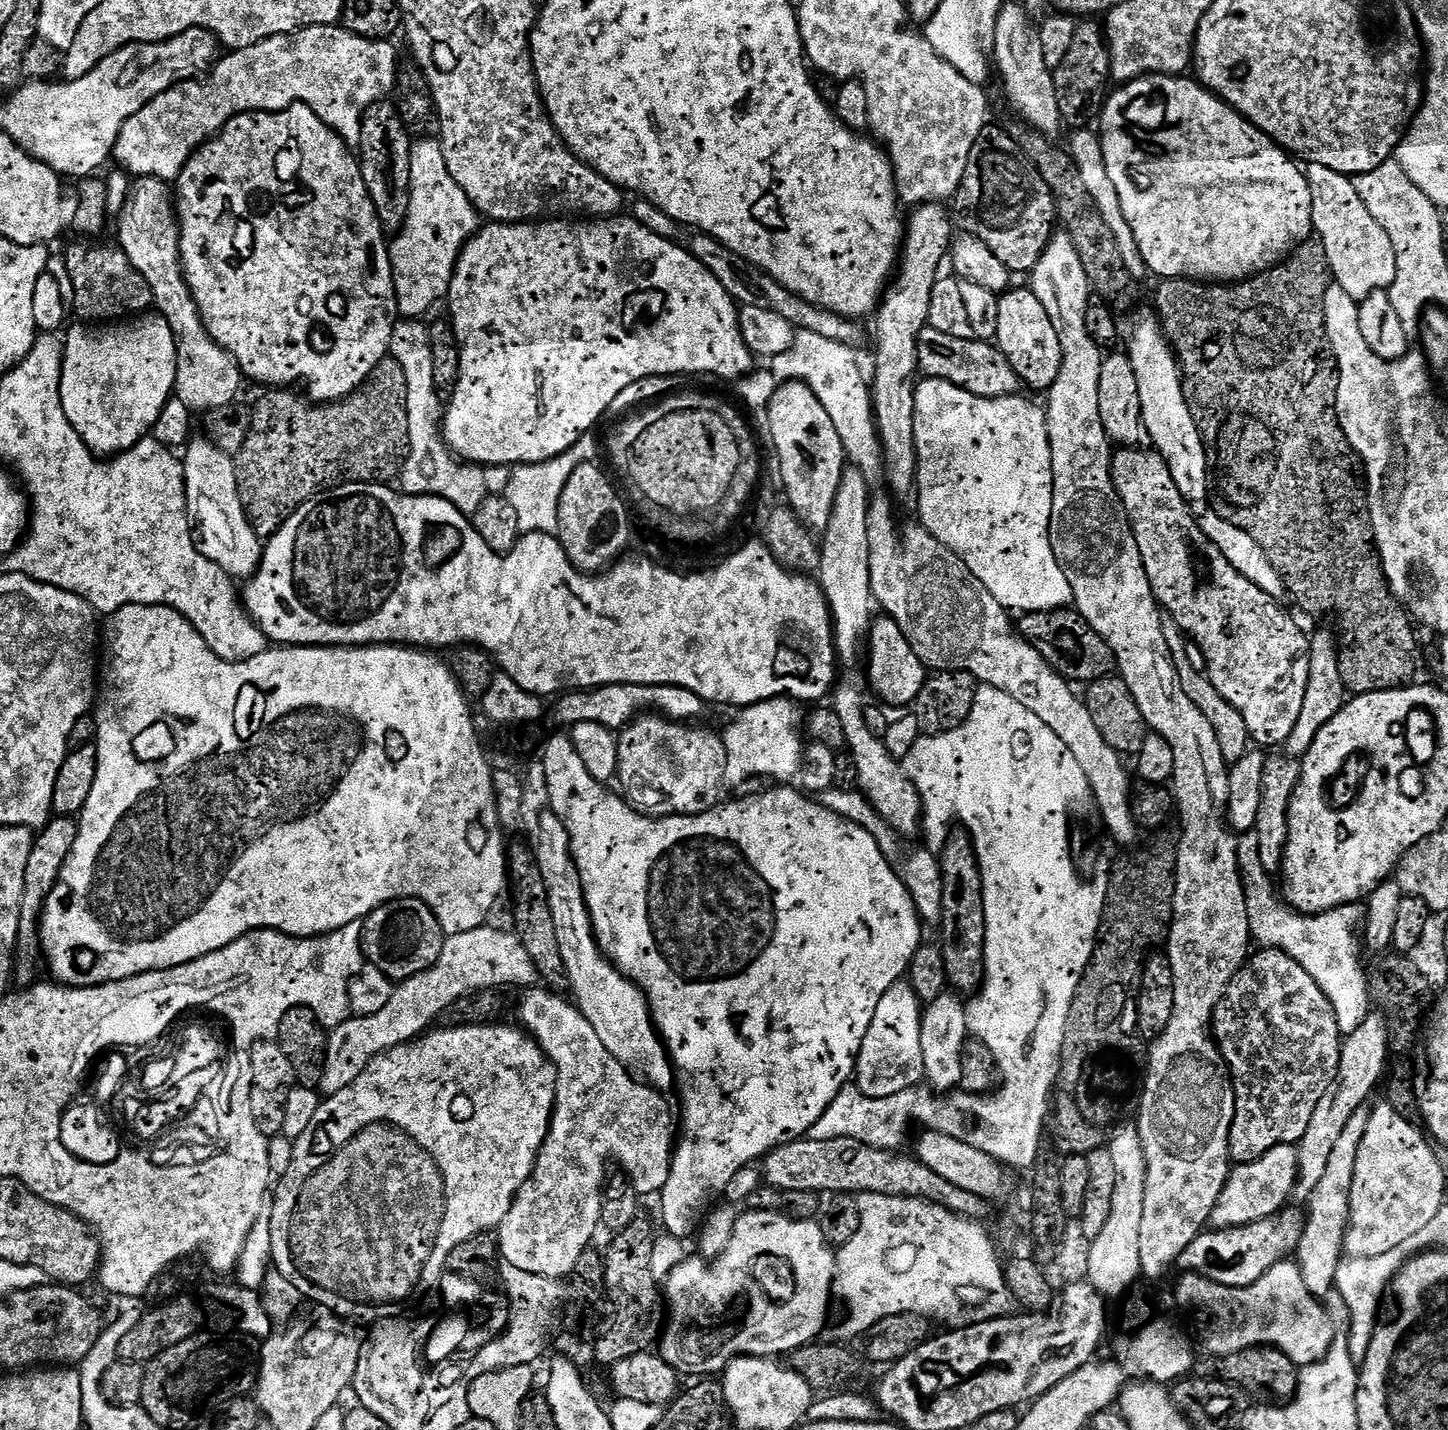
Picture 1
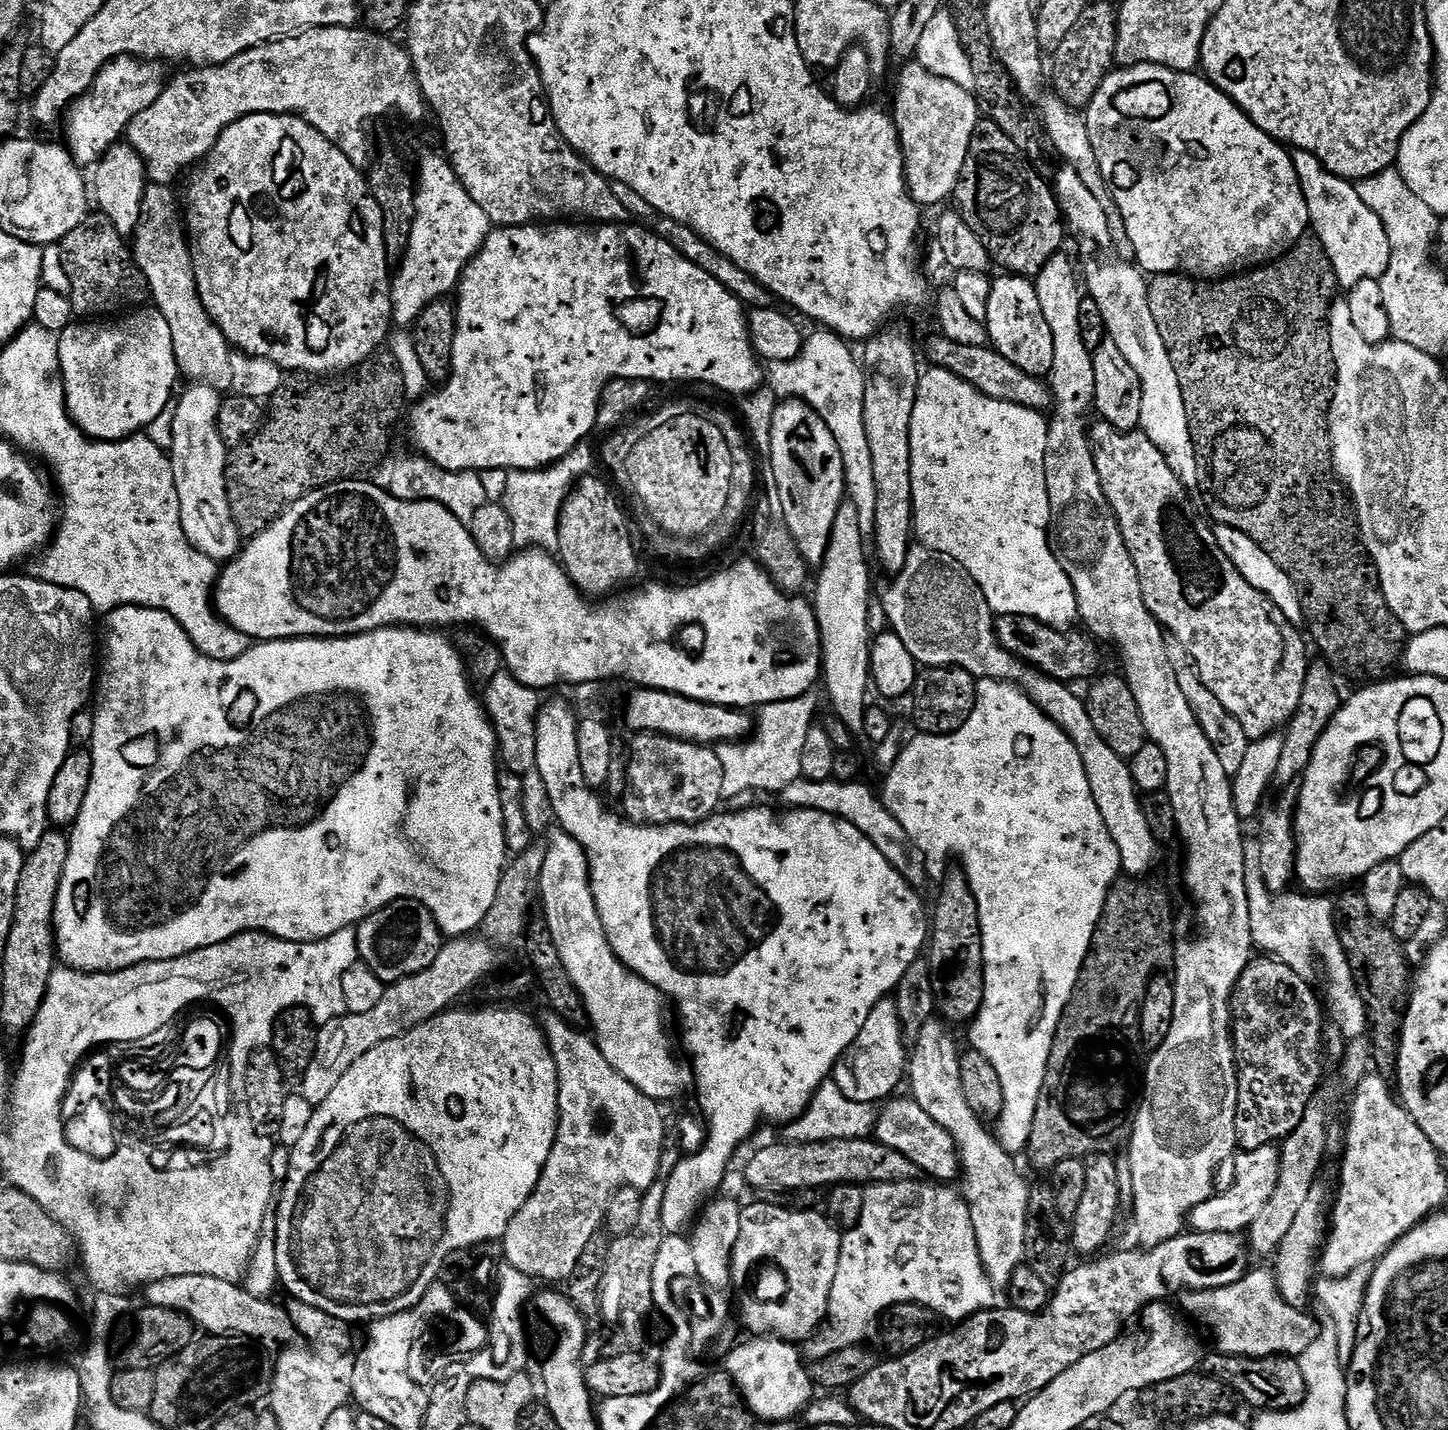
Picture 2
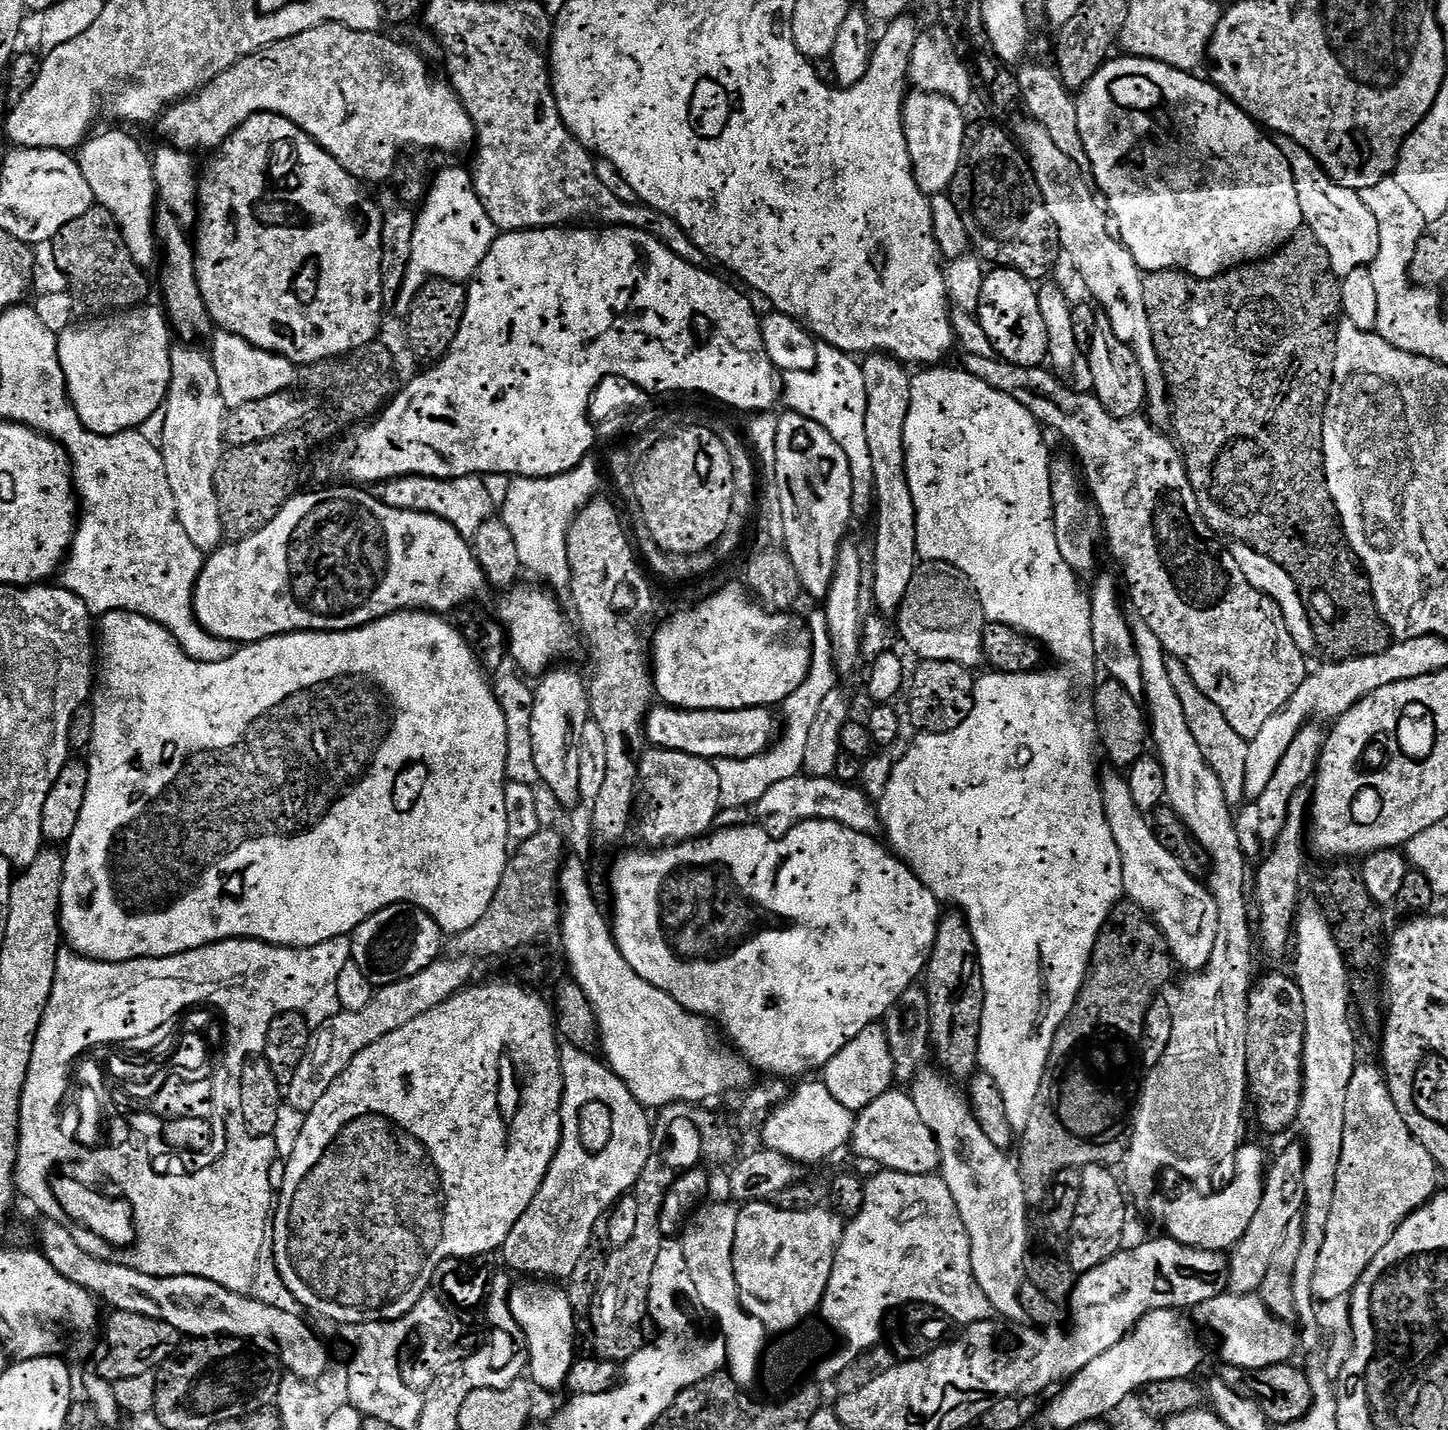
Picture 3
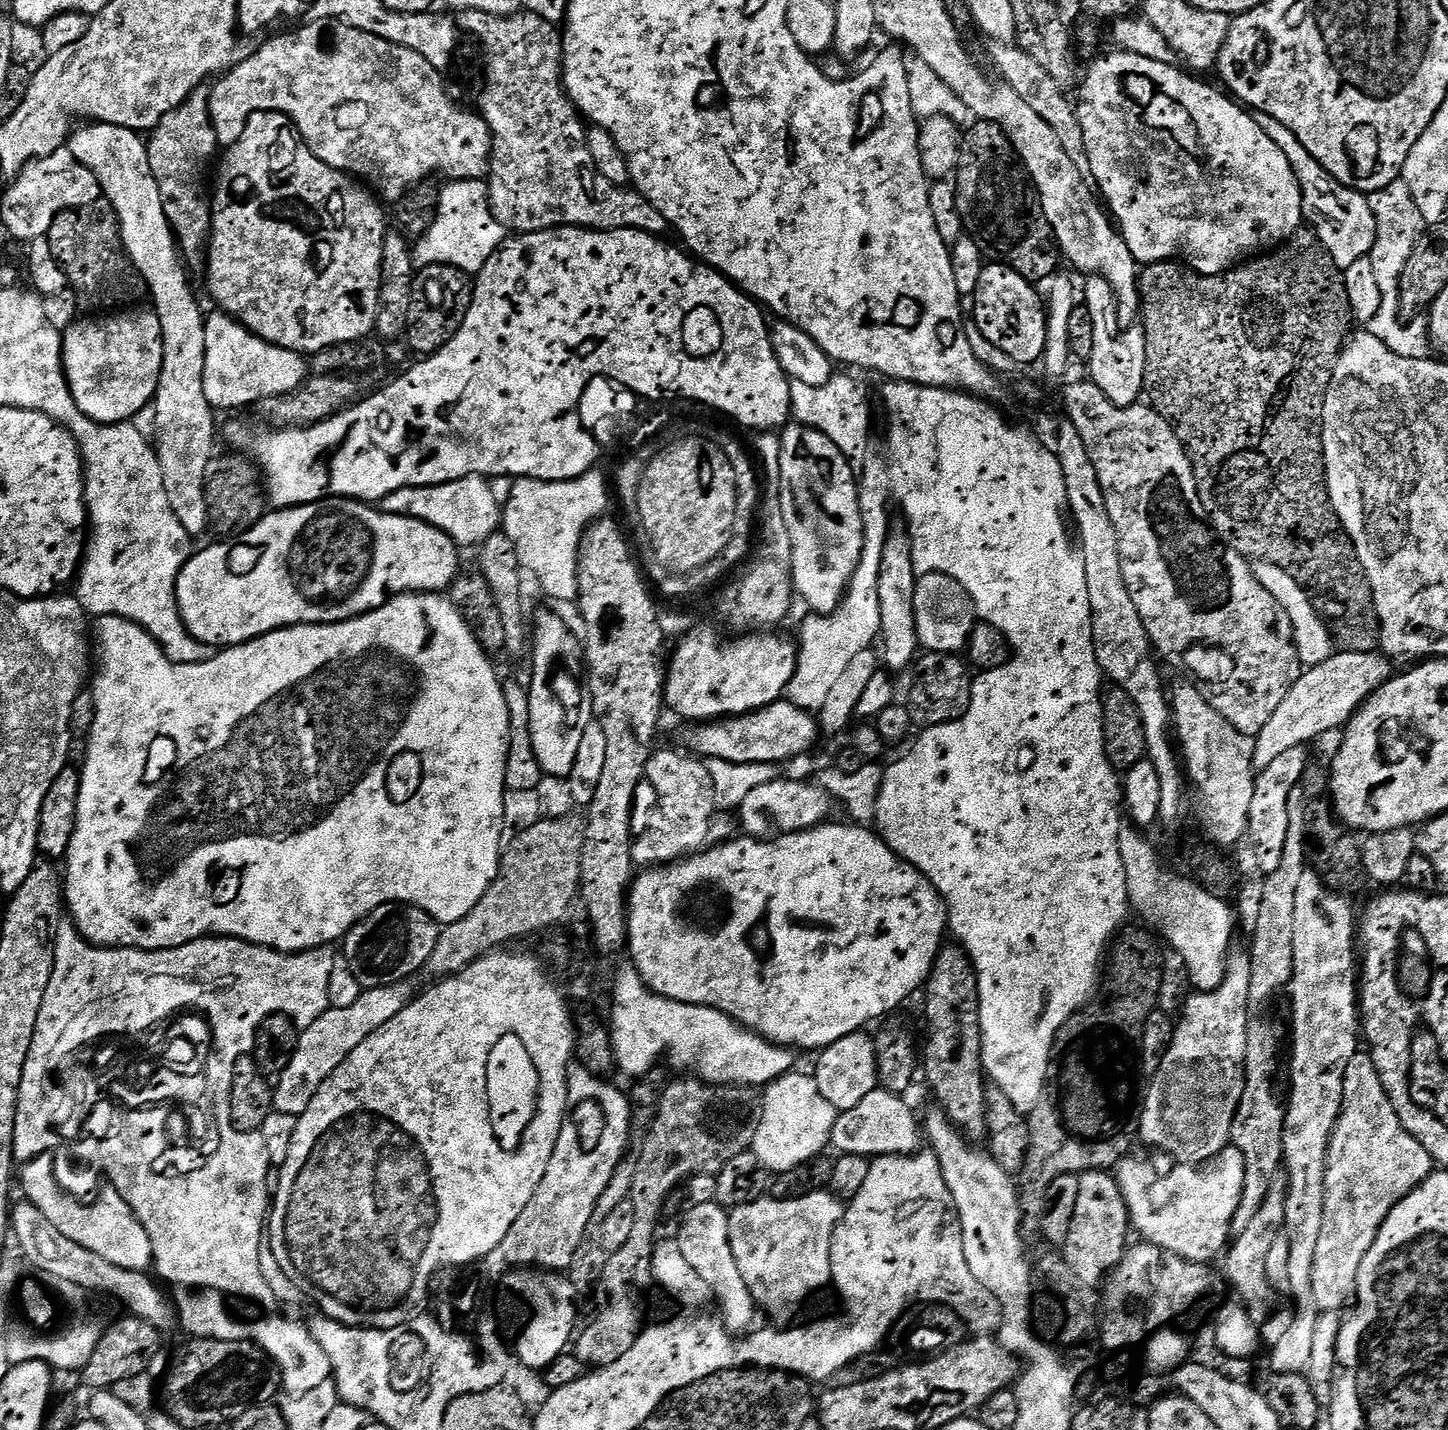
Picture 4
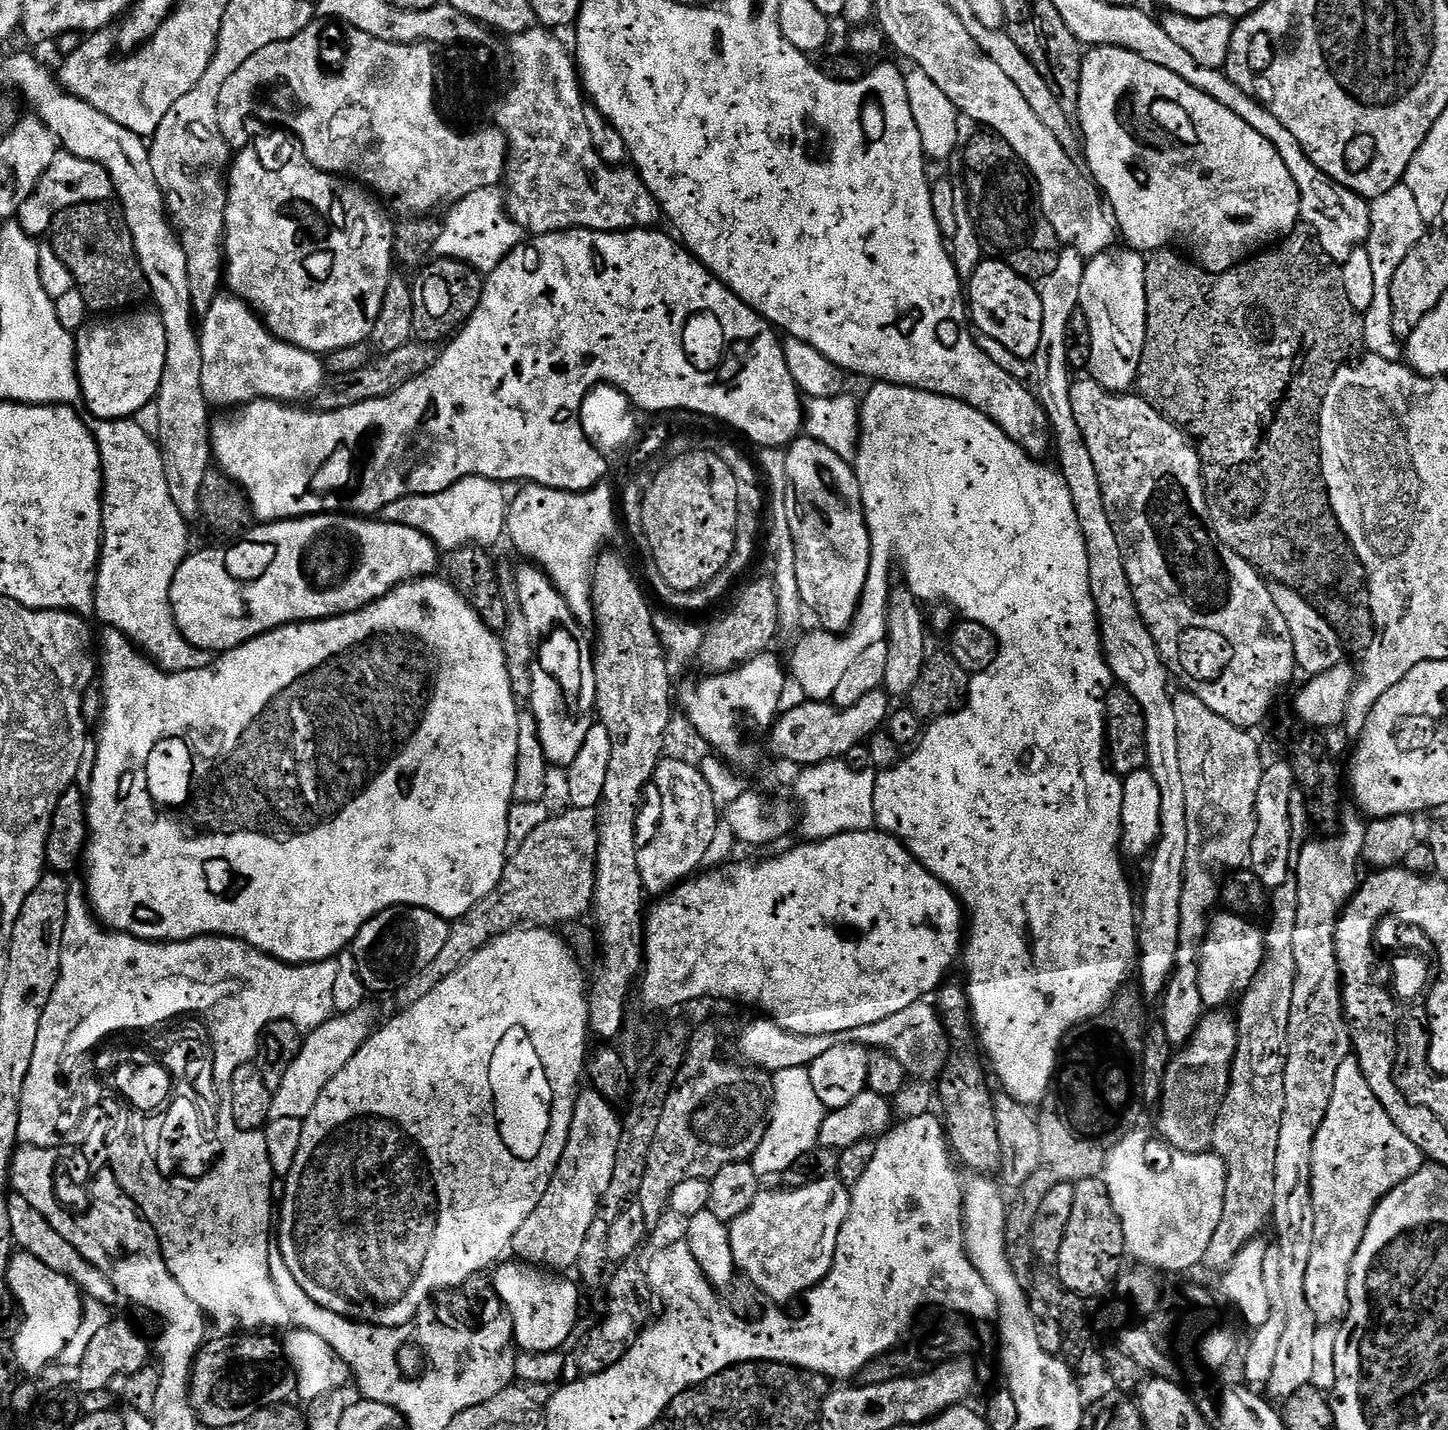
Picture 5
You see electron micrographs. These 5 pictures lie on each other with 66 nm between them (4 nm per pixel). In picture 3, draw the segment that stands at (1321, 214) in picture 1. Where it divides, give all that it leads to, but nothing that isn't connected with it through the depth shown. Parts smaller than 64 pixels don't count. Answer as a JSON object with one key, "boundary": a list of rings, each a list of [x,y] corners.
{"boundary":[[[1285,139],[1282,147],[1298,186],[1305,225],[1320,239],[1326,254],[1330,254],[1332,269],[1343,278],[1354,274],[1354,270],[1368,268],[1380,252],[1380,227],[1378,218],[1370,214],[1363,195],[1336,183],[1302,145]]]}

